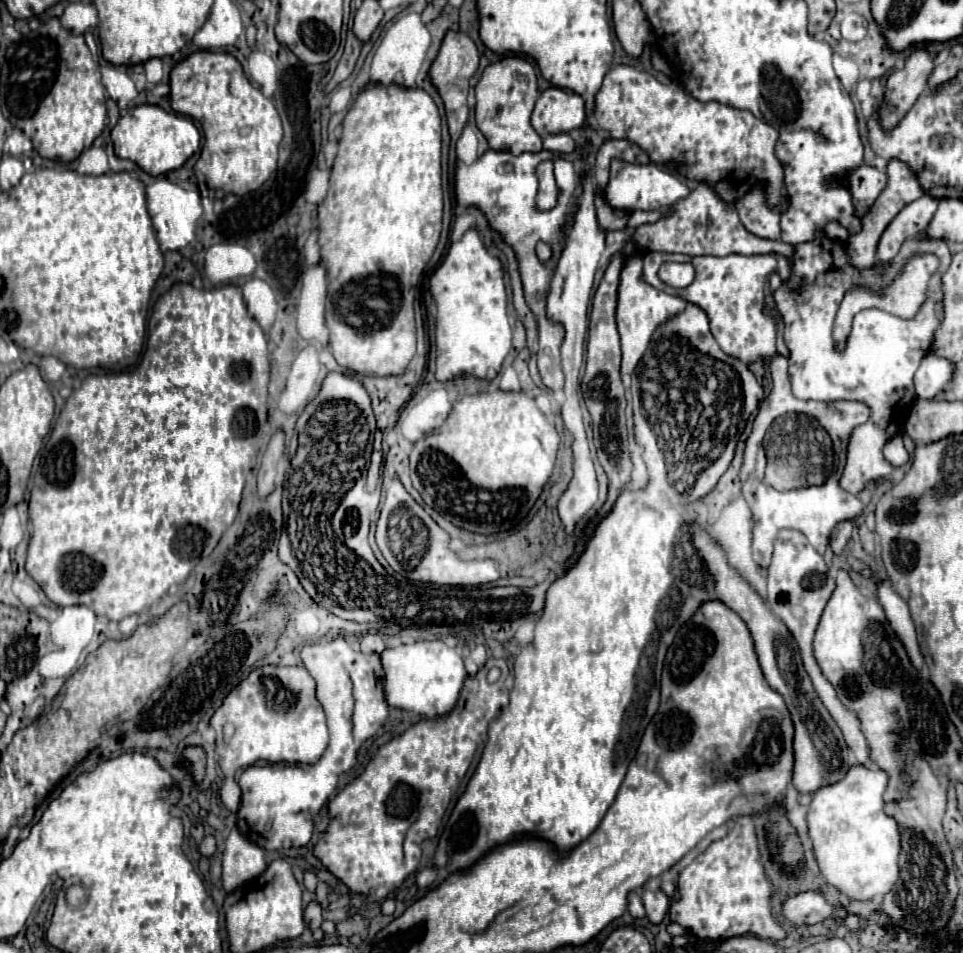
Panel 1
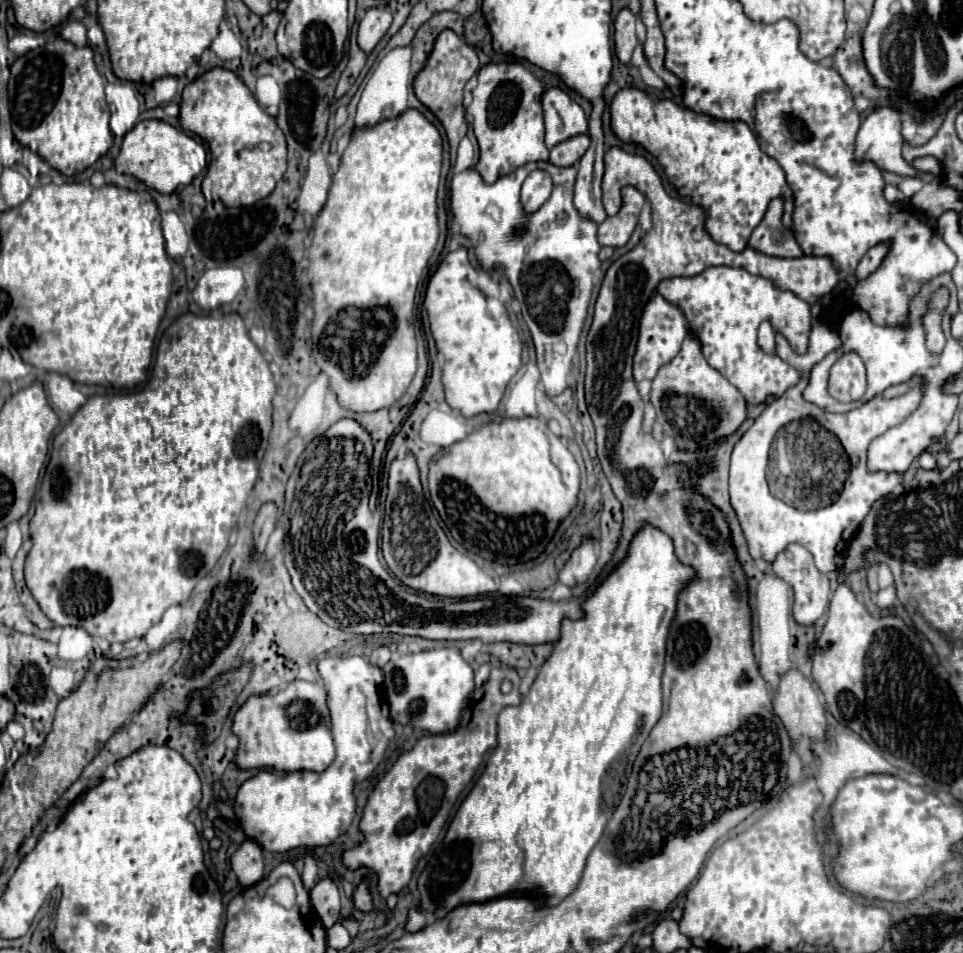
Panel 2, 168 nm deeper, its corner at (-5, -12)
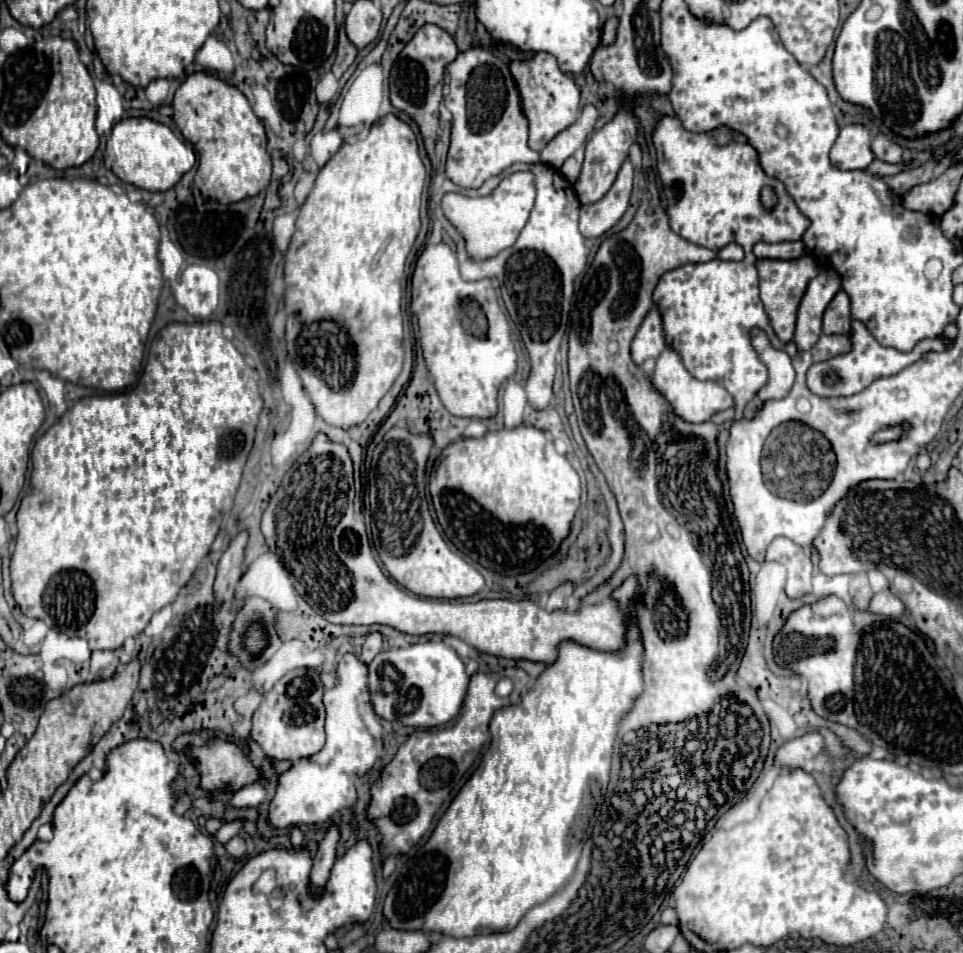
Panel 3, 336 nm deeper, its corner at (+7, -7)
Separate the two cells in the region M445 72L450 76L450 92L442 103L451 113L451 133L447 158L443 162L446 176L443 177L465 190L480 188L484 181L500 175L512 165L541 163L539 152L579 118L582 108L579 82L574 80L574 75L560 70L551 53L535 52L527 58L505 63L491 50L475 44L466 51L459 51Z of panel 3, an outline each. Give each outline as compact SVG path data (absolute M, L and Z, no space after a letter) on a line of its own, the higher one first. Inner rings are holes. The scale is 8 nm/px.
M475 44L466 51L459 51L456 59L446 66L445 72L450 76L450 92L442 103L451 113L451 133L447 158L443 162L443 165L446 164L444 179L465 190L475 190L512 165L541 163L539 152L528 146L528 120L522 112L518 88L507 63L498 59L491 50Z
M544 51L532 53L524 59L514 59L507 65L518 88L522 112L528 120L528 146L542 152L551 139L579 118L582 108L579 82L574 80L574 75L562 72L554 56Z

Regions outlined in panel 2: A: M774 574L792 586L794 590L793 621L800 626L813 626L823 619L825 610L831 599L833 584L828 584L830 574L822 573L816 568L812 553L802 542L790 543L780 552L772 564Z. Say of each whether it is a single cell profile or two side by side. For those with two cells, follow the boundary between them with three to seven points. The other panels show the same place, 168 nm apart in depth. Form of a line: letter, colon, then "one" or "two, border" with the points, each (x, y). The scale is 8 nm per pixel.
A: one

